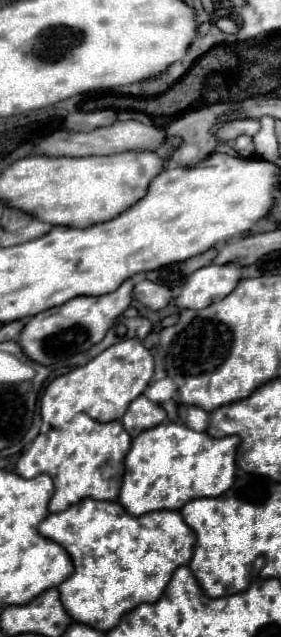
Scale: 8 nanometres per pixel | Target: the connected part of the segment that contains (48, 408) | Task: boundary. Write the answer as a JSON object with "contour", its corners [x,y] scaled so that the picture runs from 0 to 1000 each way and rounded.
{"contour":[[[448,531],[363,556],[327,562],[313,571],[206,590],[171,603],[142,628],[149,659],[185,672],[228,672],[278,647],[306,647],[349,662],[427,659],[477,625],[491,625],[527,606],[548,587],[548,562],[534,549],[491,531]]]}

